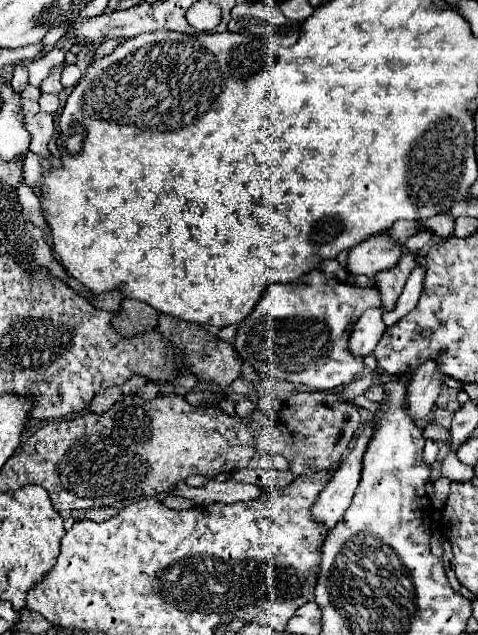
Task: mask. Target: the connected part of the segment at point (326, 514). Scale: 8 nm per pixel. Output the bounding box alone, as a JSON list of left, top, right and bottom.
[312,416,376,530]

